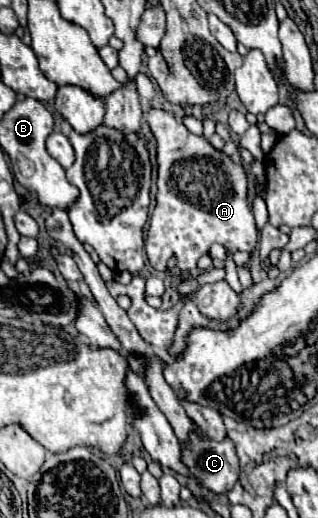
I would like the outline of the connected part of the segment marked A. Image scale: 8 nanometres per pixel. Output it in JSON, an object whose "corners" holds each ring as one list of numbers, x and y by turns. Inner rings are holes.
{"corners":[[151,107,145,121,157,141,157,193,145,241,151,267,169,273,167,263,175,259,179,271,195,271,199,257,207,255,213,243,221,243,227,251,253,251,259,231,247,201,249,183,243,165,215,149,203,135,187,131,165,109]]}

